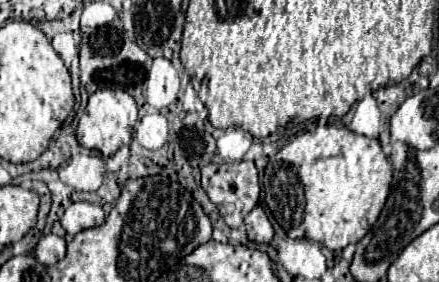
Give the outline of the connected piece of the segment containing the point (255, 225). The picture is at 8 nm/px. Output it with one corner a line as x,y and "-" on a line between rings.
255,206
247,216
245,216
245,228
247,228
247,236
251,242
261,244
261,242
271,242
273,238
273,226
265,214
265,210
261,206

